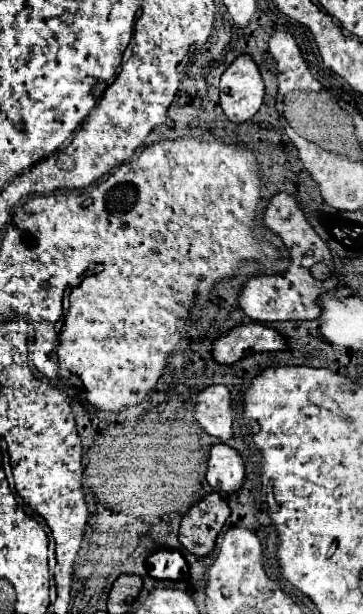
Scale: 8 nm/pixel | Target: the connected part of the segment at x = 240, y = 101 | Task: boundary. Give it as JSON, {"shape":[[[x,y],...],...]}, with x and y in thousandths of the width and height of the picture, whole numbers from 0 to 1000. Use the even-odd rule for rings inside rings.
{"shape":[[[661,90],[606,129],[606,174],[628,197],[672,200],[700,191],[727,161],[727,135],[711,106]]]}

